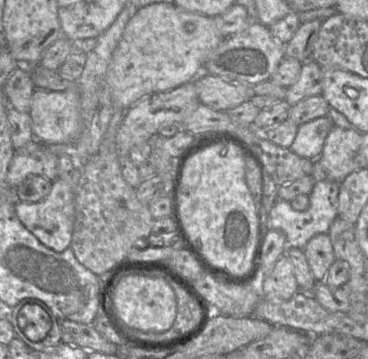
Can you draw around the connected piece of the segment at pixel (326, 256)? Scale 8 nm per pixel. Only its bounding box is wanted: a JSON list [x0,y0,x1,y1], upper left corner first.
[302,233,335,281]

